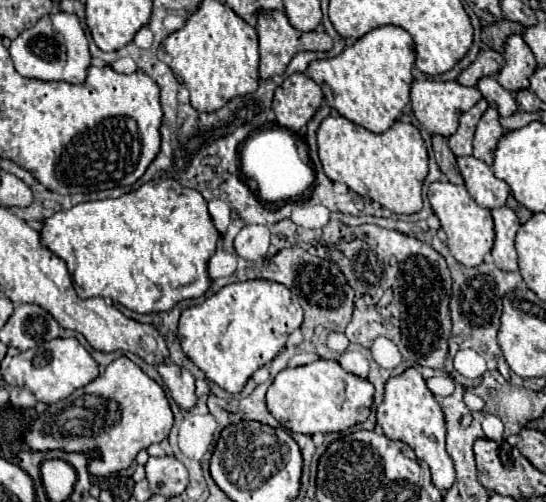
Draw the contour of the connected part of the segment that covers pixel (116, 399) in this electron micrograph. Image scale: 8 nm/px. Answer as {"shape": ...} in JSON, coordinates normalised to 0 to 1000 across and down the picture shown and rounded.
{"shape":[[[220,709],[165,765],[99,805],[88,805],[84,821],[55,845],[48,884],[55,896],[70,900],[176,896],[179,908],[165,916],[161,940],[168,948],[198,948],[234,932],[256,896],[308,873],[315,845],[315,817],[297,769],[267,749],[238,713]]]}

